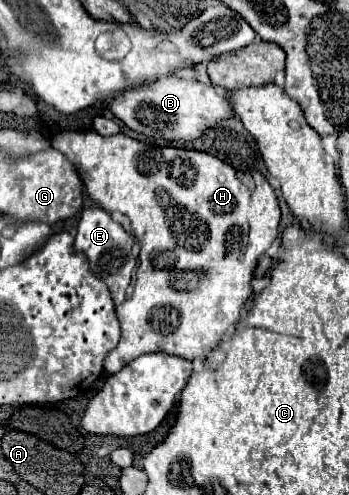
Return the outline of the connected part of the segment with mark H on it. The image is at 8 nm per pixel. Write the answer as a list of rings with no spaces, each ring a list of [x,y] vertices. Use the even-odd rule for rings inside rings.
[[[95,130],[61,132],[51,140],[77,168],[89,198],[107,212],[123,212],[131,220],[141,246],[133,296],[117,308],[121,340],[105,356],[105,372],[115,374],[139,354],[167,352],[187,360],[205,358],[237,324],[239,312],[253,296],[251,280],[261,254],[277,238],[281,208],[271,184],[259,174],[251,190],[237,172],[211,154],[183,148],[153,148],[125,134],[101,136]]]

